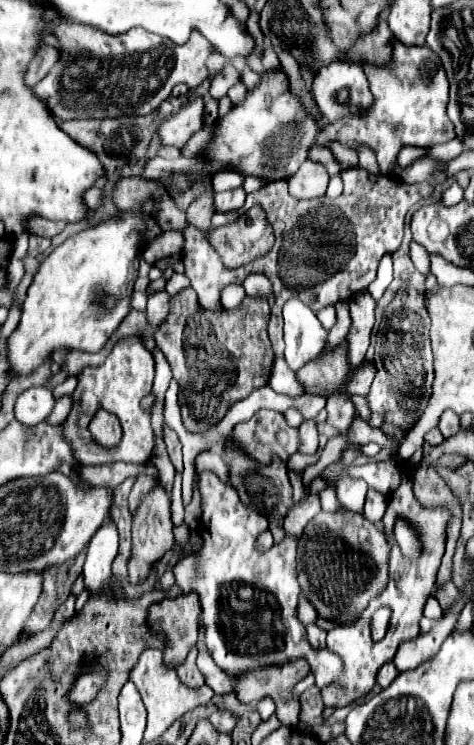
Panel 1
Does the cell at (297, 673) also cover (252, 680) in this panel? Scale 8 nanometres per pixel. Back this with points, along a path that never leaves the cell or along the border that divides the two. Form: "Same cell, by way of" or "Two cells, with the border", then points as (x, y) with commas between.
Same cell, by way of (270, 687)

